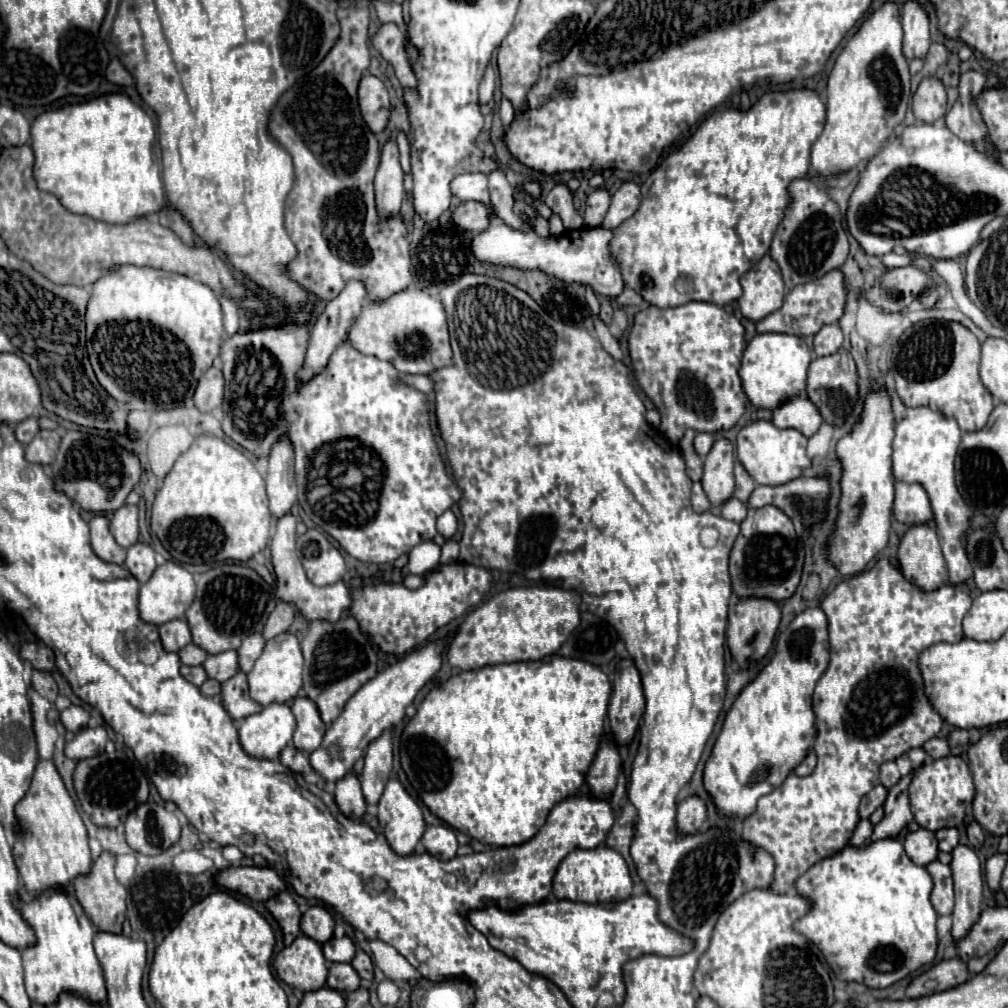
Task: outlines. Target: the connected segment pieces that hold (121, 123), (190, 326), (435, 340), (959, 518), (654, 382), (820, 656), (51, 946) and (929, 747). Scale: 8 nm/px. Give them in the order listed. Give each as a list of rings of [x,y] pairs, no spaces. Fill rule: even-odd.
[[[110,94],[110,96],[90,100],[90,102],[68,104],[60,110],[44,112],[32,124],[32,150],[34,150],[34,156],[36,156],[36,164],[34,164],[36,184],[42,192],[54,194],[60,200],[60,204],[64,204],[64,208],[68,208],[70,212],[76,212],[76,214],[82,214],[82,216],[92,216],[94,220],[104,220],[108,224],[128,224],[128,222],[132,222],[140,216],[156,214],[164,208],[164,188],[162,188],[162,178],[160,178],[160,166],[158,166],[158,160],[156,160],[156,152],[154,152],[154,140],[156,140],[156,130],[154,130],[152,118],[124,94]]]
[[[120,266],[92,286],[86,308],[86,350],[102,388],[130,410],[170,410],[192,398],[200,376],[212,366],[224,338],[218,296],[206,284],[184,274],[156,268]]]
[[[418,288],[398,292],[382,304],[366,302],[362,314],[352,324],[350,342],[362,354],[392,362],[400,374],[430,374],[436,372],[436,368],[452,366],[452,348],[444,306],[438,298]]]
[[[906,408],[904,418],[896,424],[896,436],[892,442],[892,472],[900,482],[918,482],[928,492],[932,502],[934,522],[940,536],[942,552],[950,572],[950,584],[962,584],[972,576],[970,560],[964,552],[964,536],[972,522],[972,508],[964,504],[955,480],[955,459],[958,454],[958,444],[962,440],[962,430],[956,420],[932,412],[930,408]]]
[[[686,302],[682,306],[664,310],[656,306],[646,308],[648,310],[640,310],[634,316],[634,326],[628,332],[628,356],[638,386],[660,412],[660,432],[672,444],[678,444],[688,428],[696,432],[730,430],[744,414],[746,404],[746,394],[738,376],[740,358],[744,352],[744,326],[734,314],[708,302]]]
[[[808,608],[798,614],[790,626],[778,636],[774,646],[772,660],[758,672],[758,676],[748,682],[740,696],[734,700],[730,712],[724,718],[724,726],[712,754],[704,768],[704,786],[716,802],[716,810],[720,814],[732,816],[738,814],[742,818],[750,816],[756,810],[756,802],[760,796],[770,794],[776,790],[788,774],[804,760],[808,750],[814,746],[818,728],[816,728],[816,714],[812,710],[812,694],[814,684],[822,676],[828,666],[828,620],[820,608]]]
[[[48,890],[36,900],[18,900],[24,920],[36,932],[36,946],[22,950],[24,982],[32,1004],[56,1004],[60,992],[76,992],[88,1000],[106,1002],[106,986],[100,962],[94,954],[94,928],[82,906],[64,890]]]
[[[932,738],[932,740],[928,740],[928,744],[924,744],[924,746],[922,746],[922,750],[924,750],[930,758],[934,758],[934,760],[950,754],[948,742],[946,742],[944,738]]]

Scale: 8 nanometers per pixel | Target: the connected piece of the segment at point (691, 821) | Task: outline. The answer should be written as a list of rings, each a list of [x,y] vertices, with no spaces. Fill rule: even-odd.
[[[690,794],[684,802],[680,802],[678,806],[678,828],[686,834],[694,834],[698,830],[702,830],[702,826],[706,824],[708,818],[708,810],[706,810],[706,802],[698,796],[698,794]]]

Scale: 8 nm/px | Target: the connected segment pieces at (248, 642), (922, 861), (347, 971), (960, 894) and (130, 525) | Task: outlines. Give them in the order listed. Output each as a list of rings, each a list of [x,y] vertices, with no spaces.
[[[252,634],[252,636],[246,636],[242,640],[242,646],[236,650],[238,652],[238,664],[240,664],[240,670],[242,672],[250,672],[256,658],[260,656],[264,648],[264,640],[262,640],[262,634]]]
[[[924,828],[910,832],[904,840],[904,848],[906,848],[910,860],[918,866],[928,866],[930,862],[934,862],[938,858],[936,834],[930,830],[924,830]]]
[[[330,964],[328,986],[338,992],[352,992],[360,986],[360,976],[350,964]]]
[[[968,846],[952,850],[952,878],[956,892],[956,906],[952,912],[952,938],[962,940],[982,912],[982,866],[978,856]]]
[[[122,506],[110,516],[110,532],[116,542],[124,548],[136,544],[138,540],[138,508],[136,506]]]

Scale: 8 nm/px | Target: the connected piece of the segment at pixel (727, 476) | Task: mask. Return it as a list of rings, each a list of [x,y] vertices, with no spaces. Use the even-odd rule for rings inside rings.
[[[716,440],[710,454],[704,460],[702,486],[712,506],[722,506],[734,496],[734,448],[728,440]]]

